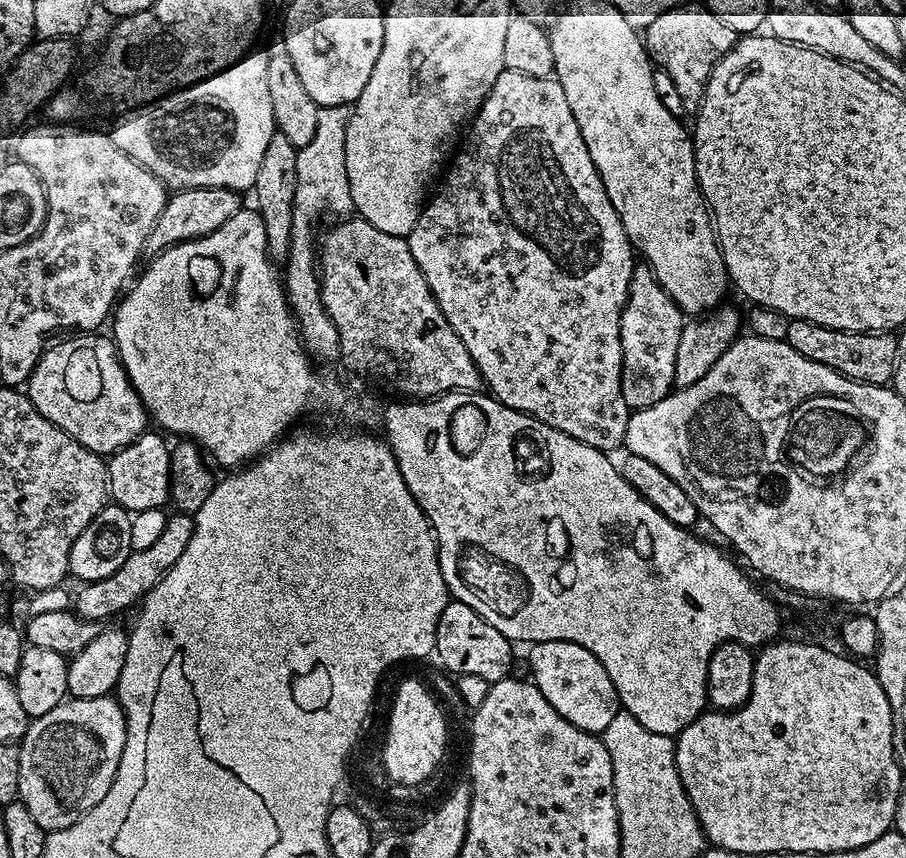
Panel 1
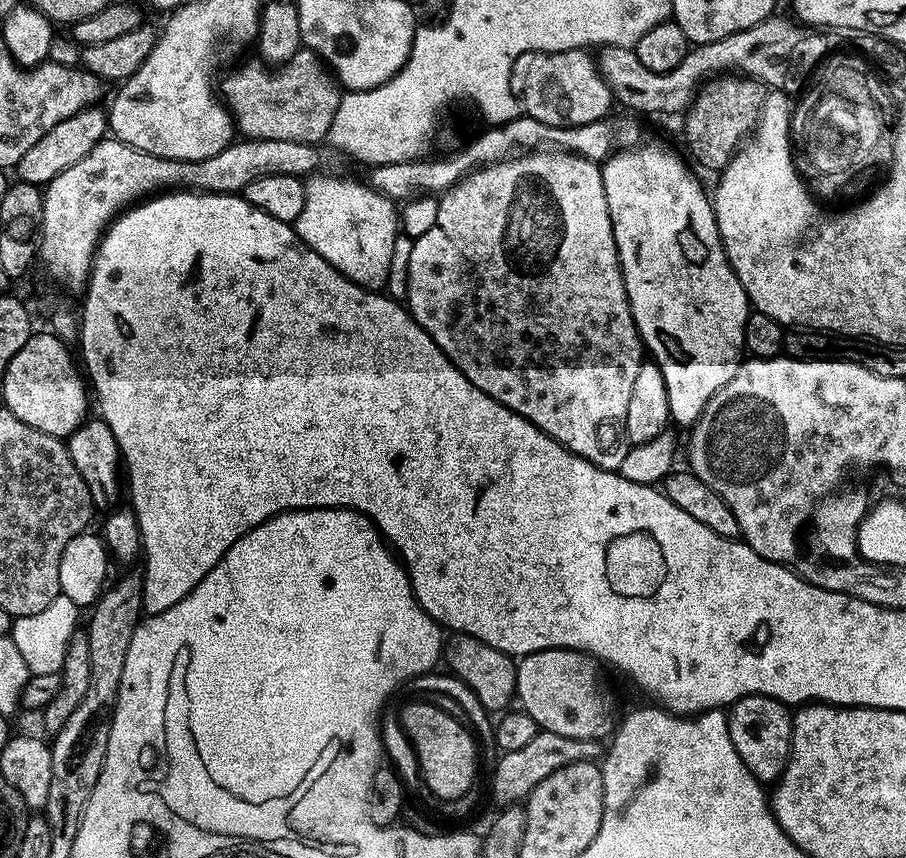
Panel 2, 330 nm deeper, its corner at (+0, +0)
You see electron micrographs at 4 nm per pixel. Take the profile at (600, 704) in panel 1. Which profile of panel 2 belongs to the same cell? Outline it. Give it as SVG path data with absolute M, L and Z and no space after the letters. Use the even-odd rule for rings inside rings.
M547 648L541 652L532 652L516 665L516 696L518 704L520 700L519 707L528 712L543 731L562 734L566 738L603 741L617 731L618 715L616 716L616 696L608 689L599 667L601 665L588 653L578 652L575 648Z

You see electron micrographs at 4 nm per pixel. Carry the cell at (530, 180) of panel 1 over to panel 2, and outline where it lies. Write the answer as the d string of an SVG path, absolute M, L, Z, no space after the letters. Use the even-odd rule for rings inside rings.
M541 150L529 152L527 156L513 156L510 160L490 164L486 168L477 168L461 178L451 190L439 197L438 218L434 226L411 241L406 307L422 330L426 330L426 334L430 334L430 338L434 338L438 347L447 354L453 366L467 380L474 382L478 390L526 417L562 447L586 458L591 464L619 470L622 458L626 458L630 447L626 434L626 409L630 406L630 393L634 390L638 370L646 362L646 349L630 310L600 169L597 161L588 160L585 156L559 150Z

